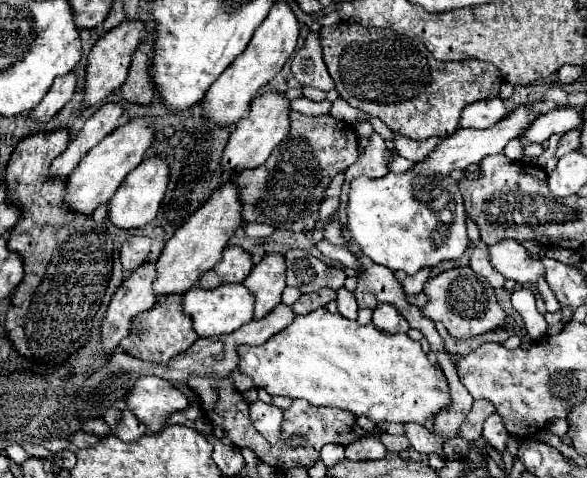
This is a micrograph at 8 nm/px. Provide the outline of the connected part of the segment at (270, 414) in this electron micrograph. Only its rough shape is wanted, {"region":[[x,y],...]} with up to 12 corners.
{"region":[[271,403],[249,405],[253,427],[273,445],[283,411]]}

